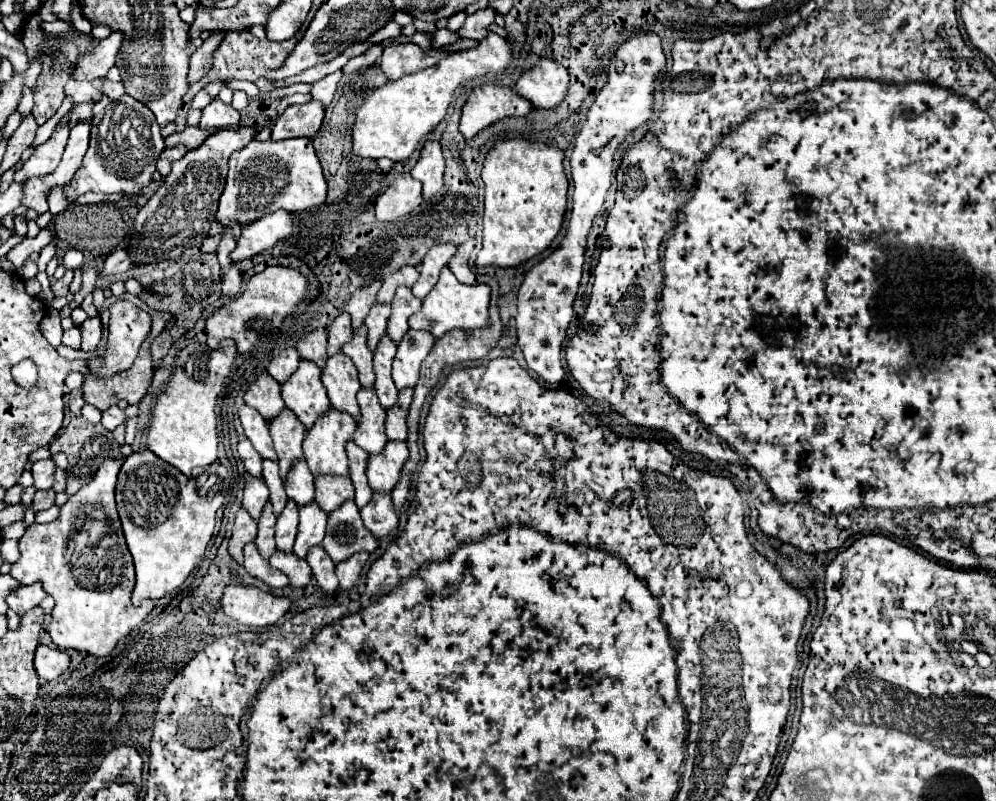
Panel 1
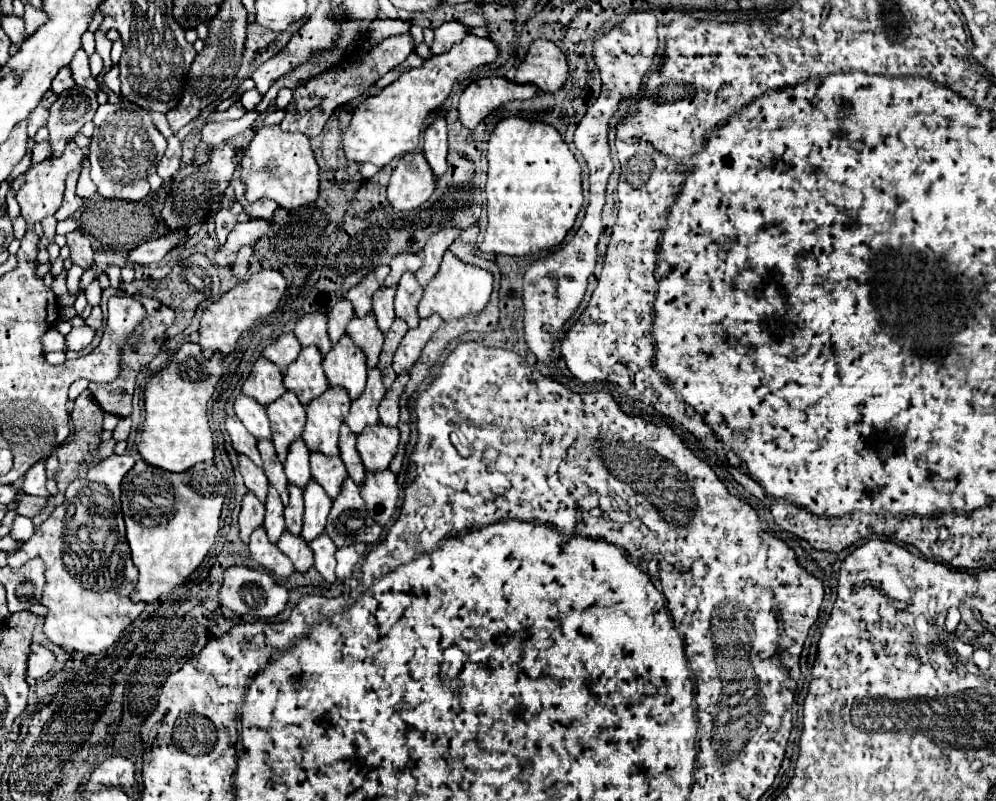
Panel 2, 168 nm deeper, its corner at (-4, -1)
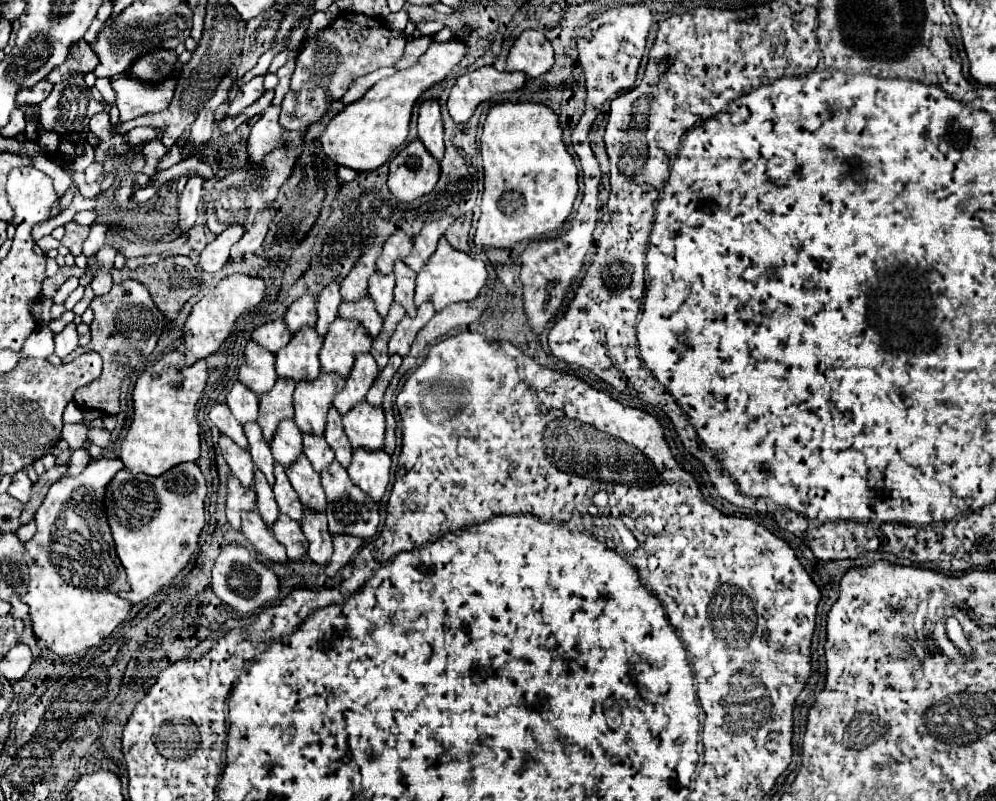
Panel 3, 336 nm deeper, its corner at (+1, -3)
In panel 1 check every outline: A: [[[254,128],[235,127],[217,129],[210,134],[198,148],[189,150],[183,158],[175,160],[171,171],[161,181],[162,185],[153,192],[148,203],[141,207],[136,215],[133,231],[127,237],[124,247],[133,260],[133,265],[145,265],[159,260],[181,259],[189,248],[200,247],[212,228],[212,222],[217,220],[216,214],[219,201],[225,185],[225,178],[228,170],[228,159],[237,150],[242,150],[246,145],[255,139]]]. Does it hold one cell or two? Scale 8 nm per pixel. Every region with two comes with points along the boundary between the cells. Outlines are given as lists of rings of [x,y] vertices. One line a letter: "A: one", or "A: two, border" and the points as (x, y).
A: one

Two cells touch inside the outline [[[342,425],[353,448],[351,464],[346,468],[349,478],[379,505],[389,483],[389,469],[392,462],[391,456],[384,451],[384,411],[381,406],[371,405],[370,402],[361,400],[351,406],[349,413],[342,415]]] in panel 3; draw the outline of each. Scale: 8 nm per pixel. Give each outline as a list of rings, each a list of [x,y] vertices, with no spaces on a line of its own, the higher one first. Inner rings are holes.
[[[366,400],[356,402],[346,415],[342,415],[342,425],[352,448],[384,449],[385,415],[381,406],[371,405]]]
[[[356,447],[352,452],[351,464],[346,468],[349,478],[379,505],[390,479],[391,456],[384,449]]]

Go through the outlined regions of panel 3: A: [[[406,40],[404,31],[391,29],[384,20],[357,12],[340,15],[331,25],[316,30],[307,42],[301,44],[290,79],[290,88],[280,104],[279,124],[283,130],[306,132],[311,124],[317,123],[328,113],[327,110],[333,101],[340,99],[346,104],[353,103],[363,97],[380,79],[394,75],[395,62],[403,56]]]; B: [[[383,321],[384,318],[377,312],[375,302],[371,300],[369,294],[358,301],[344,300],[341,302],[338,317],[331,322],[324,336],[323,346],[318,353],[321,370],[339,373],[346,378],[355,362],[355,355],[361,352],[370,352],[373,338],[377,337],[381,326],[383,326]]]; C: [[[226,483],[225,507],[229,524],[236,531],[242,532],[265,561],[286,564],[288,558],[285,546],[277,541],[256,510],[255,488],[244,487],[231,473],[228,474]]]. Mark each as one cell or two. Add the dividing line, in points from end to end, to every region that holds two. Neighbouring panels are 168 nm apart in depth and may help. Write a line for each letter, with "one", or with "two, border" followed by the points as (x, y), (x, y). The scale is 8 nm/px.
A: two, border (393, 67), (380, 67), (373, 72), (359, 76), (347, 88), (341, 99)
B: two, border (338, 316), (357, 320), (373, 337)
C: two, border (255, 510), (246, 510), (240, 516), (240, 530)

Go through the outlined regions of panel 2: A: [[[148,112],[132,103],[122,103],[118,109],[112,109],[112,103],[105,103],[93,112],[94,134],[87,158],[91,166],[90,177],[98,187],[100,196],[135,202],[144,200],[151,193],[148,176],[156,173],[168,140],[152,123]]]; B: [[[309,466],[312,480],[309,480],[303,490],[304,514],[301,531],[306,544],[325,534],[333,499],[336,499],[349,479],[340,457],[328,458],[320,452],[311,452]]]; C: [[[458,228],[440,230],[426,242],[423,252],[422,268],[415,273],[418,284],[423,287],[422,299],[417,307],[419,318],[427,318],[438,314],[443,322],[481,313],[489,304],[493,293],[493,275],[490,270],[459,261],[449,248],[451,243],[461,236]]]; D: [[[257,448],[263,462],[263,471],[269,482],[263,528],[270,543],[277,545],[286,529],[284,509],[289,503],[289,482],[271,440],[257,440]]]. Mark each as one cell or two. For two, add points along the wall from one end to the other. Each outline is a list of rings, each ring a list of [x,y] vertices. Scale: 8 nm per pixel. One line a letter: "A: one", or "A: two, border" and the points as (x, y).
A: one
B: two, border (312, 481), (323, 490), (332, 500)
C: two, border (448, 250), (443, 255), (435, 277), (423, 287)
D: two, border (269, 486), (272, 485), (274, 487), (279, 499), (285, 505)

